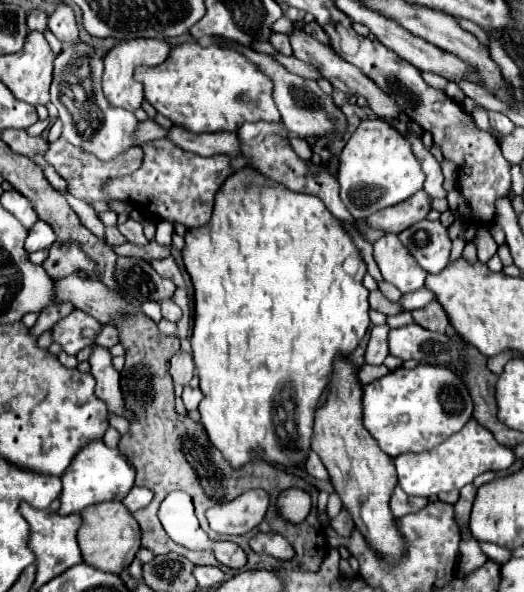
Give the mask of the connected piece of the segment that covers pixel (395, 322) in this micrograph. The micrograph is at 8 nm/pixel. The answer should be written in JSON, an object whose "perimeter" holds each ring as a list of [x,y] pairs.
{"perimeter":[[[400,312],[400,314],[396,314],[396,316],[388,316],[388,326],[390,328],[402,328],[402,326],[406,326],[406,324],[412,324],[414,320],[412,320],[412,314],[410,312]]]}

